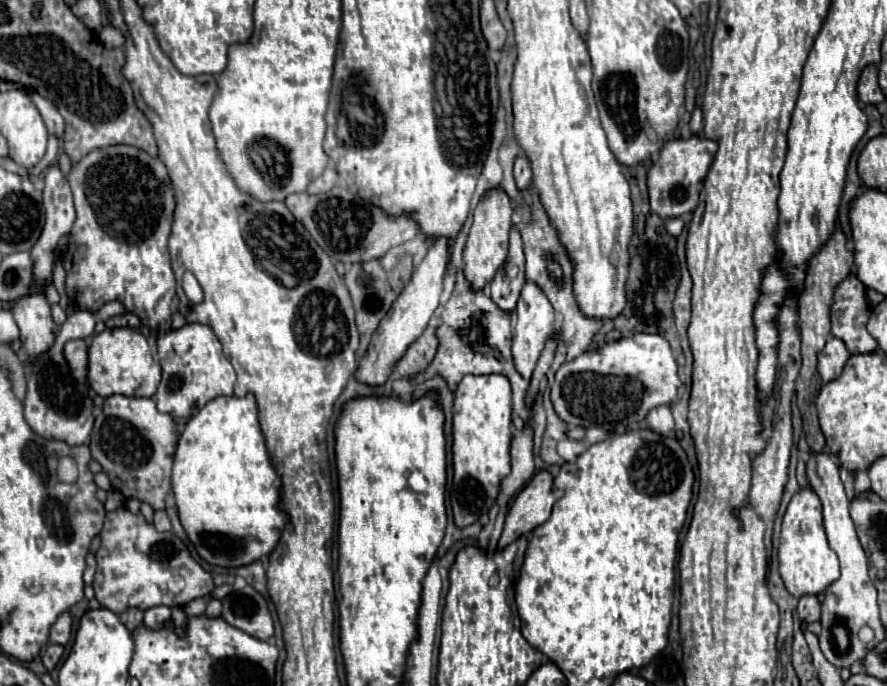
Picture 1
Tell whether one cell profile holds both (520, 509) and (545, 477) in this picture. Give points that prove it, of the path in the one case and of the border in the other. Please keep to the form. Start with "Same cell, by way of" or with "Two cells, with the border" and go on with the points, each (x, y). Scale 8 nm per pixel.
Same cell, by way of (533, 502)

